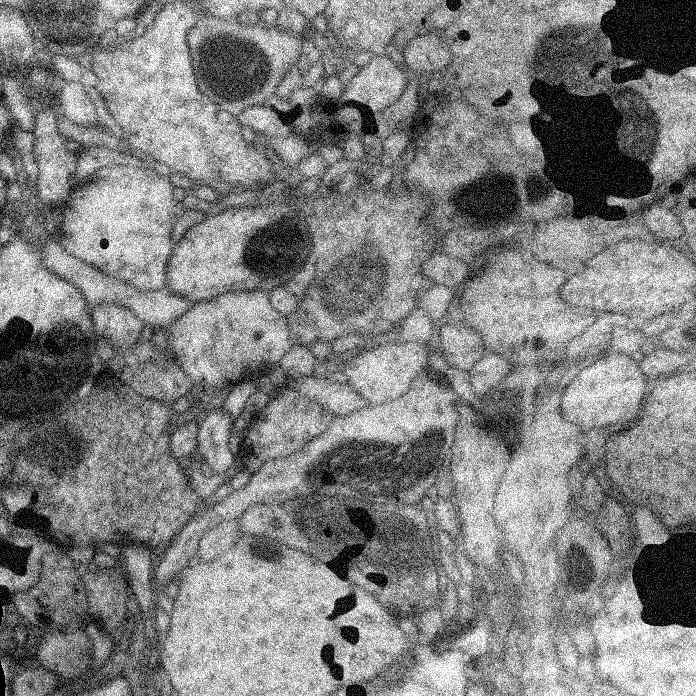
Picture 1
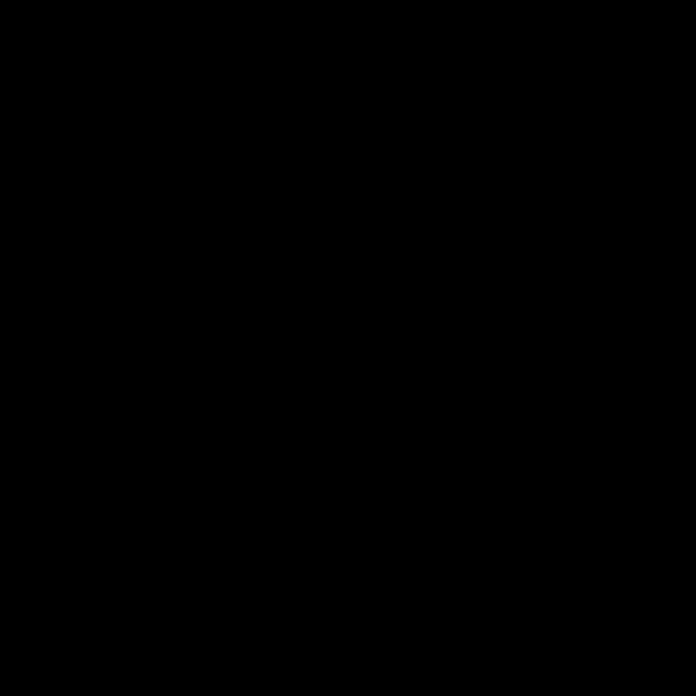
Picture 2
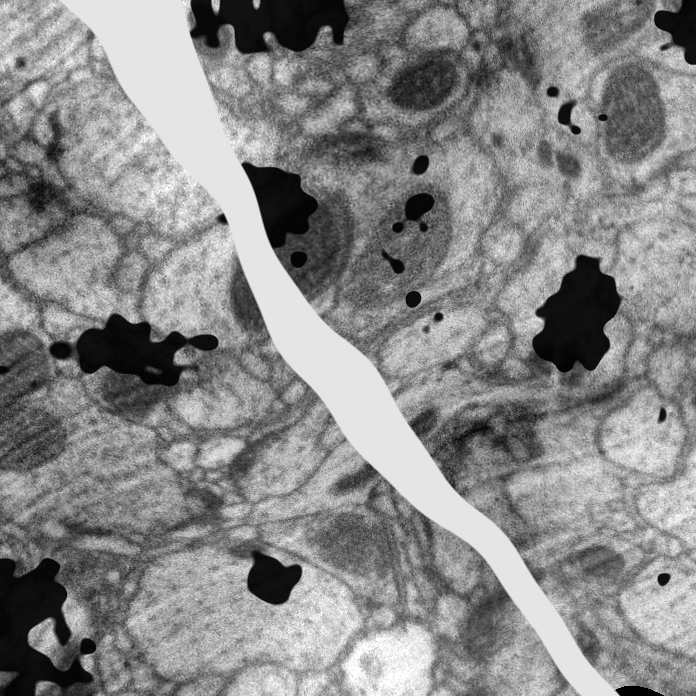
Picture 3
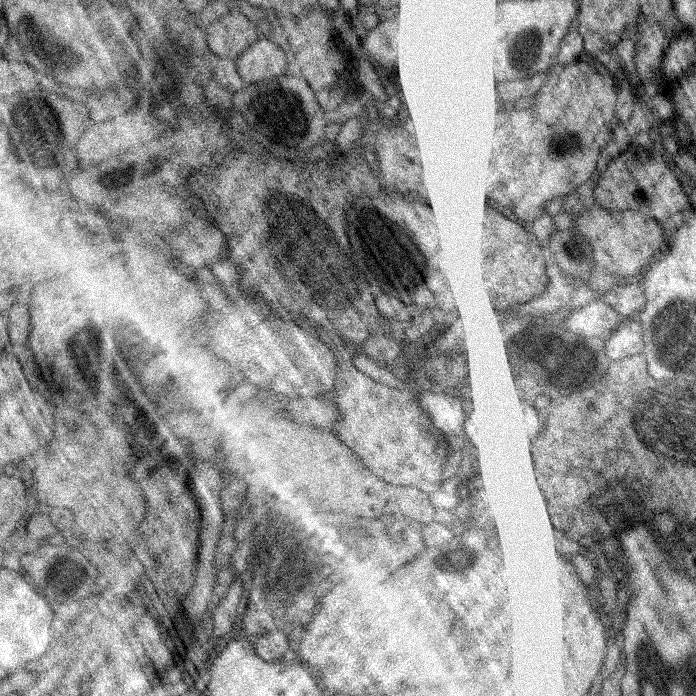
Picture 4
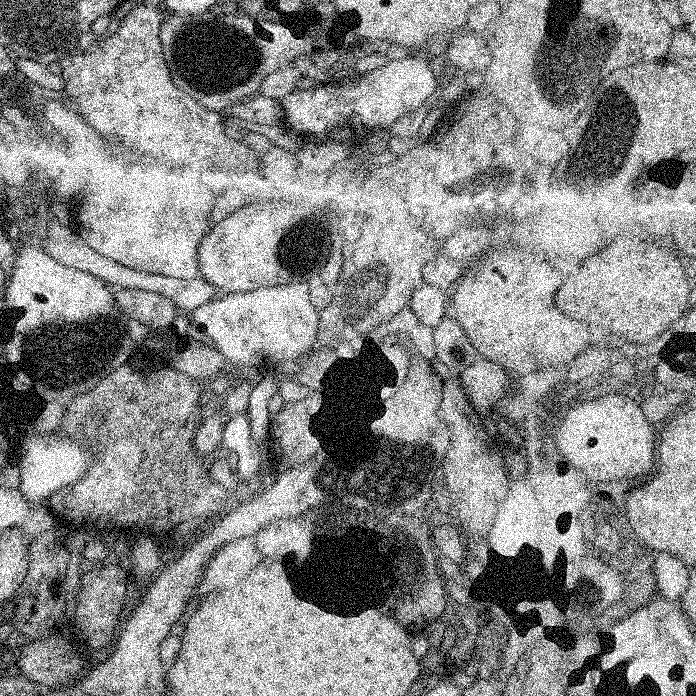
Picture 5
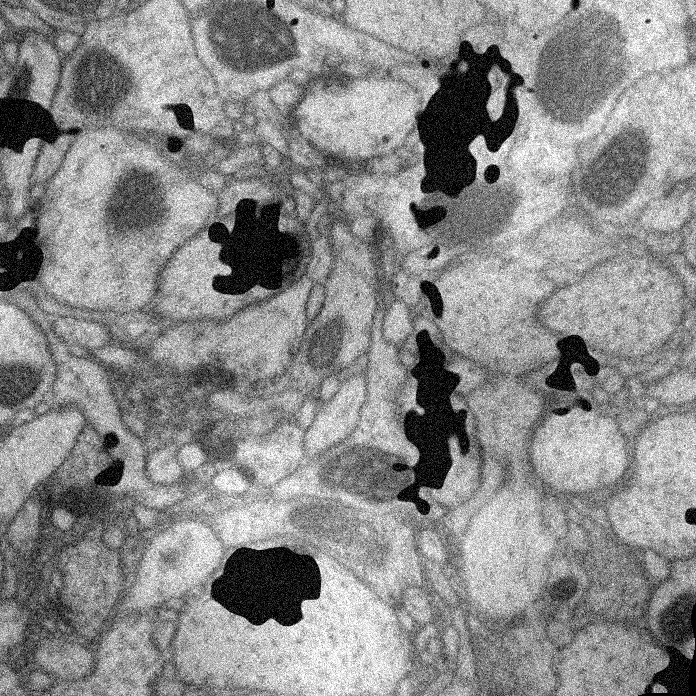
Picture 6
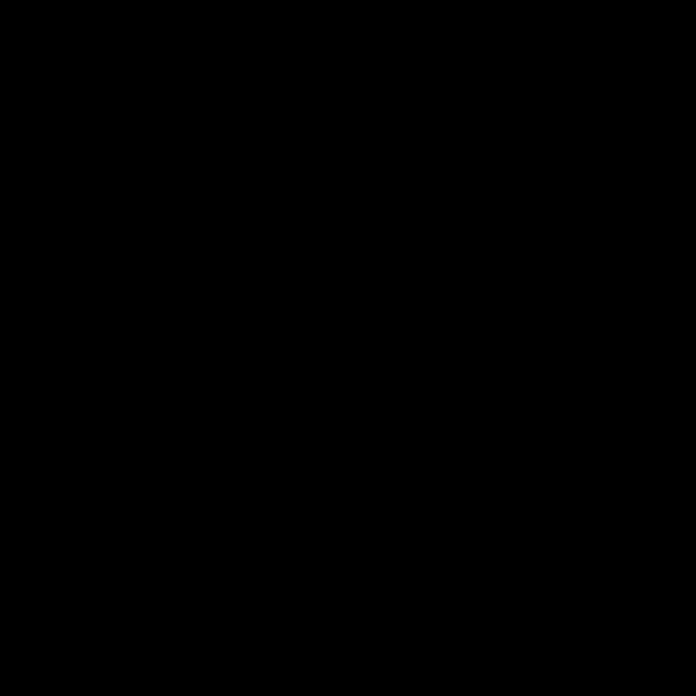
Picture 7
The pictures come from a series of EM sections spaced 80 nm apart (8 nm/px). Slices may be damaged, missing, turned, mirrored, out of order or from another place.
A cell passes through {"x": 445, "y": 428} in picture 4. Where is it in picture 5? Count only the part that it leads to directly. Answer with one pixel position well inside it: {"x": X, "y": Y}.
{"x": 237, "y": 435}

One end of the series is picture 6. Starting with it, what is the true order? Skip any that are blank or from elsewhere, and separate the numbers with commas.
6, 5, 1, 3, 4

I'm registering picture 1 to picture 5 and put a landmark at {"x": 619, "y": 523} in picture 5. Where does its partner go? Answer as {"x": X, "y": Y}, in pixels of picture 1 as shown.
{"x": 600, "y": 475}

